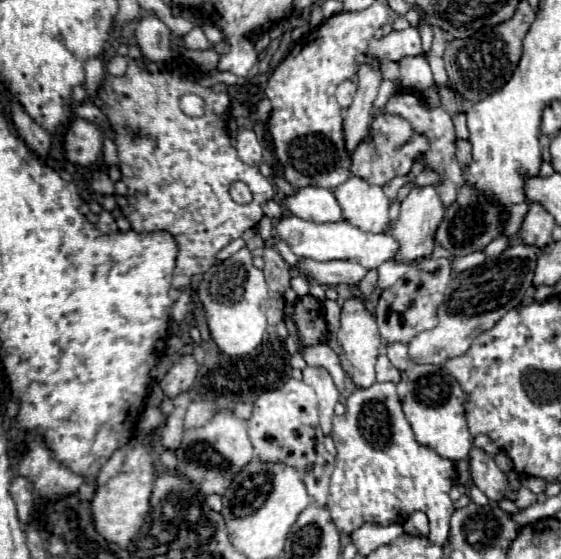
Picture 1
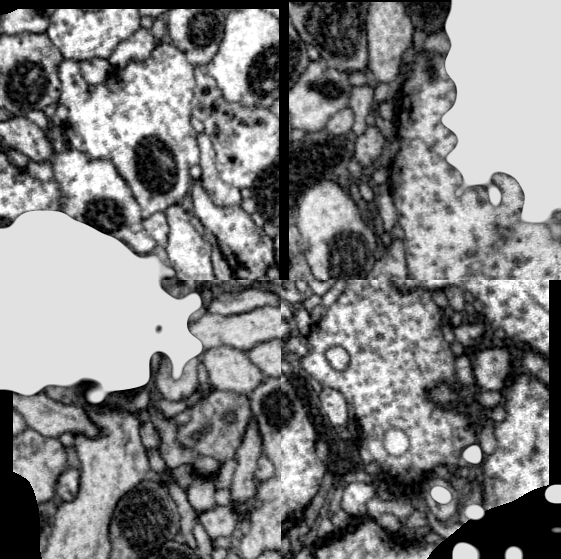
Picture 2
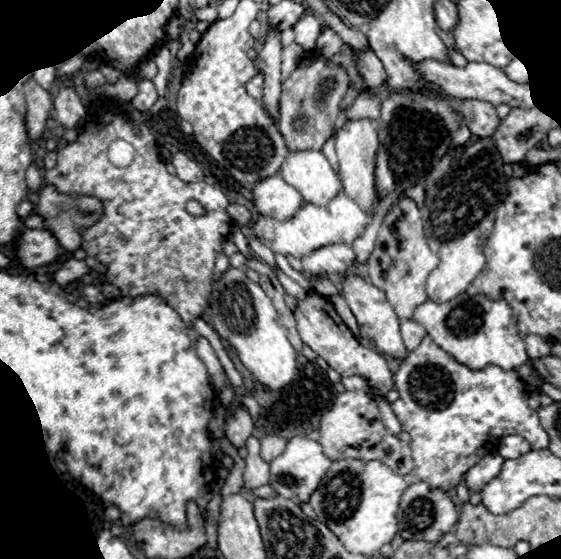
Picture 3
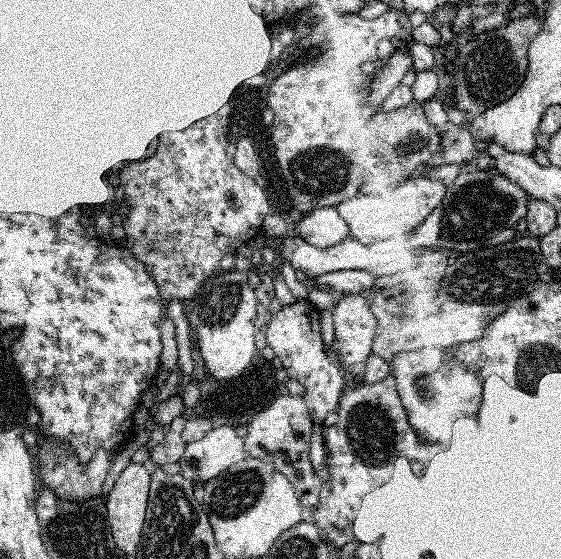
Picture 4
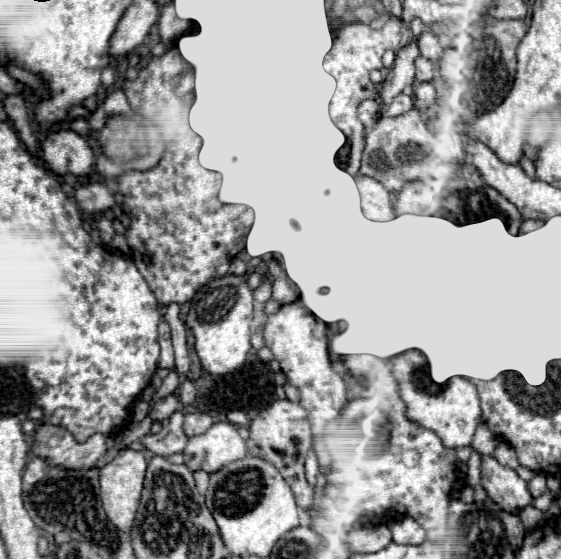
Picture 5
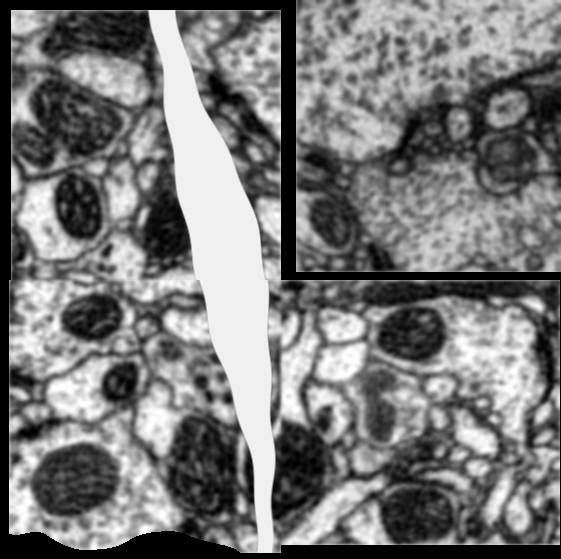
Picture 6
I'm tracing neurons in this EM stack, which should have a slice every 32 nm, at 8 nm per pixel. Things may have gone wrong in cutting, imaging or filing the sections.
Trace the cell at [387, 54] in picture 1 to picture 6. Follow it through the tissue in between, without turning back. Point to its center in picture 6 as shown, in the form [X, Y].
[459, 455]

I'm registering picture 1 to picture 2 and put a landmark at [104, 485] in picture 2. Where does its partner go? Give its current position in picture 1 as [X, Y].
[516, 107]

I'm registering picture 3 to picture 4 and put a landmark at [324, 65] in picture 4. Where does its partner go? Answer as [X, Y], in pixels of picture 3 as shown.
[203, 66]

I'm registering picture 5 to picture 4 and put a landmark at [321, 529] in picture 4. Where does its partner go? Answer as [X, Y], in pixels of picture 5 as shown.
[317, 533]

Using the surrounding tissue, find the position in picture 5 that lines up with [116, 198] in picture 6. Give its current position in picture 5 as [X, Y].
[223, 450]

